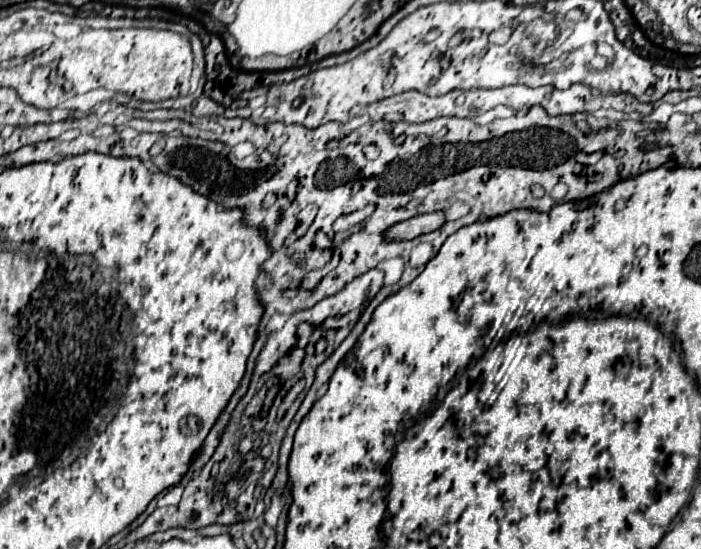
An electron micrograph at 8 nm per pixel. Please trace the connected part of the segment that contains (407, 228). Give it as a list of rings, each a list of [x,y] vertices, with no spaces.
[[[432,212],[432,214],[422,214],[422,216],[414,216],[406,222],[394,224],[388,232],[386,238],[388,240],[412,240],[420,234],[428,234],[434,232],[438,228],[442,228],[442,224],[446,222],[444,212]]]

